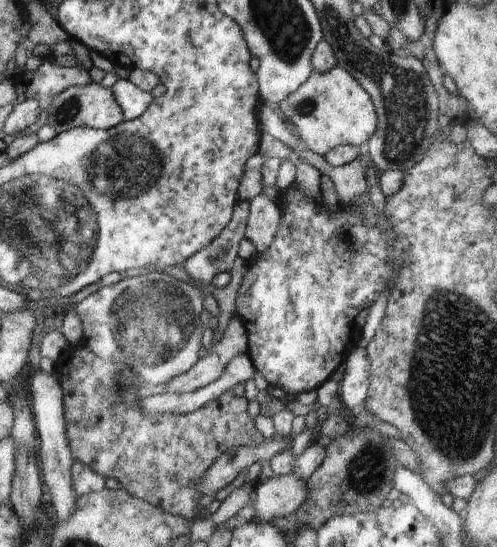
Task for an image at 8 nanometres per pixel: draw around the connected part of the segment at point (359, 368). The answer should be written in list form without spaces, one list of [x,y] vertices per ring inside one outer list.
[[[354,348],[344,360],[346,372],[339,384],[339,394],[346,408],[363,409],[369,388],[369,361],[365,348]]]

